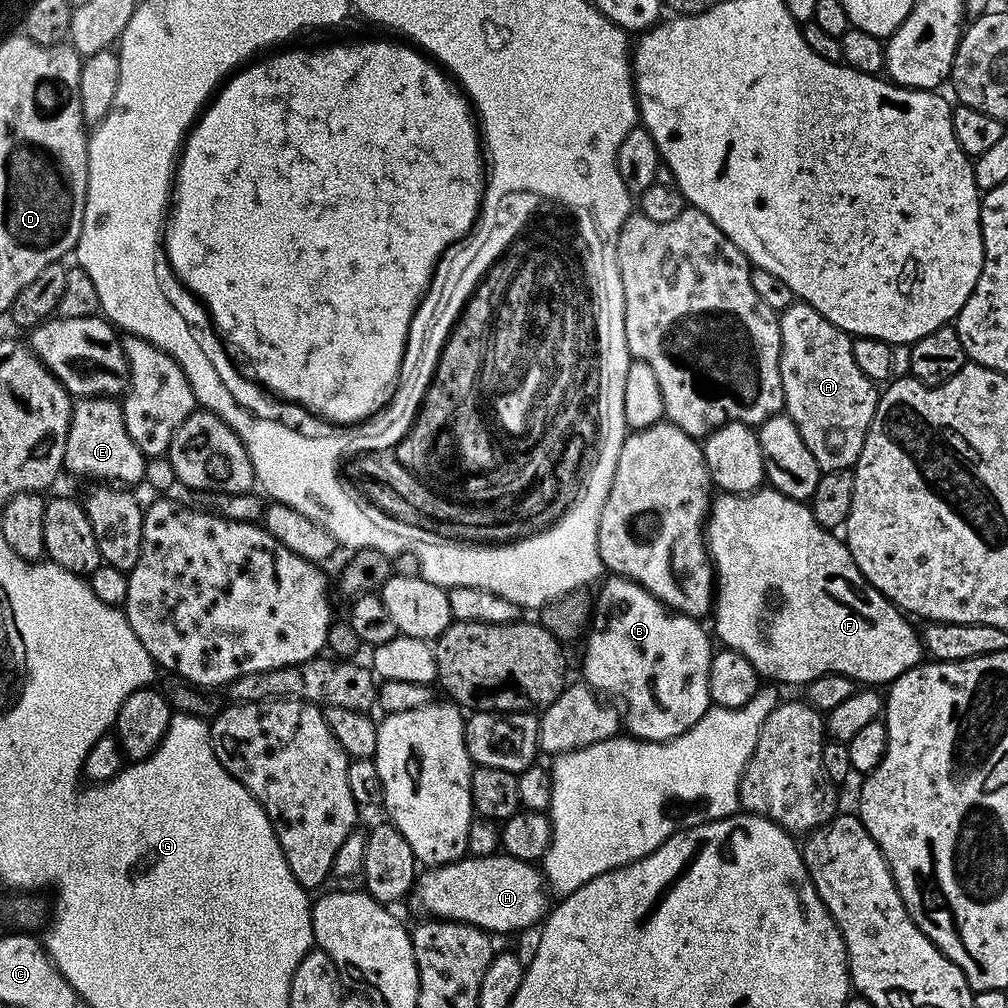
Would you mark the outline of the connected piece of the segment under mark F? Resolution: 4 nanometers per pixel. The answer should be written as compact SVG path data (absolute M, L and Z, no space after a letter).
M761 486L754 492L726 492L717 495L711 501L708 519L706 521L706 543L708 555L712 557L712 566L715 572L714 580L714 607L711 609L711 619L716 619L715 639L721 640L723 647L729 652L741 652L754 666L756 673L765 681L782 684L800 684L807 686L810 681L819 676L825 676L831 672L837 672L848 676L854 682L864 686L887 686L893 680L898 679L906 670L916 667L925 659L926 649L922 643L921 633L915 628L913 621L905 613L901 612L895 604L880 593L878 589L866 579L858 570L854 558L850 554L847 543L836 537L835 531L823 528L816 521L811 507L805 501L795 500L786 494L782 494L777 488Z

